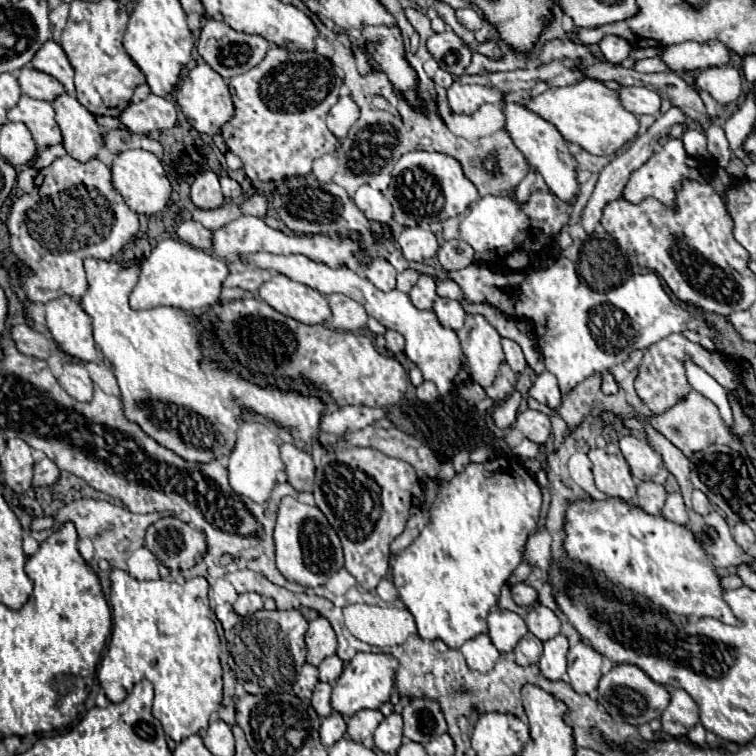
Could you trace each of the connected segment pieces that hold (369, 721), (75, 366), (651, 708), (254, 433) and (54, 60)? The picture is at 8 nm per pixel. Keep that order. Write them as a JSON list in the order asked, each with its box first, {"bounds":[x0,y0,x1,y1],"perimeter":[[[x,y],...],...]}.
[{"bounds":[348,711,384,745],"perimeter":[[[358,711],[358,715],[352,715],[348,719],[350,739],[364,743],[364,745],[372,745],[374,729],[380,725],[382,719],[384,719],[384,715],[380,711]]]},{"bounds":[58,363,92,401],"perimeter":[[[66,363],[62,369],[62,375],[58,377],[58,383],[62,389],[72,395],[78,401],[90,401],[92,399],[92,379],[82,363]]]},{"bounds":[598,663,670,725],"perimeter":[[[622,663],[614,665],[598,685],[598,703],[610,713],[614,721],[624,721],[630,725],[642,725],[650,723],[652,719],[660,719],[662,711],[668,707],[670,693],[666,691],[664,685],[654,683],[640,667]]]},{"bounds":[228,421,284,503],"perimeter":[[[244,421],[238,427],[238,439],[234,445],[234,451],[230,453],[230,461],[228,461],[228,479],[230,479],[230,487],[244,495],[250,497],[256,503],[264,503],[270,497],[270,491],[276,483],[276,475],[278,471],[284,469],[284,463],[280,459],[280,445],[282,439],[280,435],[262,425],[262,423],[254,423],[254,421]]]},{"bounds":[32,41,74,95],"perimeter":[[[46,41],[32,59],[32,67],[56,77],[64,89],[72,95],[74,93],[74,69],[64,53],[64,49],[56,41]]]}]

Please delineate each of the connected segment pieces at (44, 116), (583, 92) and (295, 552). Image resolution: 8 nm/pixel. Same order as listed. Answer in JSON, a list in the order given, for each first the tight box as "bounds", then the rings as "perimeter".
[{"bounds":[6,95,62,147],"perimeter":[[[22,95],[20,101],[16,103],[16,107],[12,107],[6,117],[8,117],[8,121],[24,123],[28,127],[28,131],[32,133],[32,139],[36,141],[38,147],[62,143],[62,133],[54,119],[52,103],[48,103],[48,101],[40,101],[40,99]]]},{"bounds":[526,79,640,155],"perimeter":[[[582,79],[574,85],[564,87],[548,87],[544,93],[530,97],[526,107],[542,119],[550,121],[566,141],[576,143],[584,151],[594,155],[616,153],[626,141],[636,137],[640,127],[636,115],[620,105],[618,93],[596,79]]]},{"bounds":[274,497,344,587],"perimeter":[[[284,497],[278,507],[278,519],[274,527],[276,545],[276,567],[278,571],[294,583],[304,587],[324,585],[336,571],[344,567],[342,545],[336,531],[330,527],[328,519],[316,505],[306,505],[294,497]]]}]

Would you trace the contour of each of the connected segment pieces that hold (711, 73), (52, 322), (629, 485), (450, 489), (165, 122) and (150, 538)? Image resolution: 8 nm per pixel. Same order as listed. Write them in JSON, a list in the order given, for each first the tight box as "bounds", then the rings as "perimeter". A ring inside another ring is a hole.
[{"bounds":[694,65,744,105],"perimeter":[[[722,65],[702,69],[694,79],[694,87],[708,91],[718,103],[728,105],[740,97],[742,81],[744,77],[738,69],[734,69],[732,65]]]},{"bounds":[46,295,98,363],"perimeter":[[[62,295],[62,299],[52,299],[46,303],[46,321],[52,331],[52,339],[70,357],[84,363],[98,359],[98,351],[92,339],[92,319],[86,315],[86,311],[82,311],[76,299]]]},{"bounds":[588,443,636,501],"perimeter":[[[608,443],[602,449],[600,447],[590,449],[588,457],[592,461],[592,473],[594,473],[596,487],[602,493],[610,497],[620,497],[626,501],[636,497],[636,481],[616,443]]]},{"bounds":[392,457,542,649],"perimeter":[[[498,457],[484,463],[468,463],[464,471],[438,489],[436,501],[430,507],[430,523],[392,563],[394,587],[414,615],[422,639],[442,639],[448,647],[460,649],[468,639],[488,633],[486,615],[496,607],[508,575],[520,565],[526,539],[536,529],[540,507],[542,489],[518,459]]]},{"bounds":[120,93,176,133],"perimeter":[[[150,93],[148,99],[130,103],[122,111],[120,121],[134,133],[166,131],[176,125],[176,107],[172,101]]]},{"bounds":[146,517,206,569],"perimeter":[[[162,517],[146,531],[146,547],[168,569],[190,569],[206,553],[206,535],[192,523],[176,517]]]}]

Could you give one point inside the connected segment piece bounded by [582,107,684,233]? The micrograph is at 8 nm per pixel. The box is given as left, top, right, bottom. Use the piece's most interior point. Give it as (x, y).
(613, 177)

